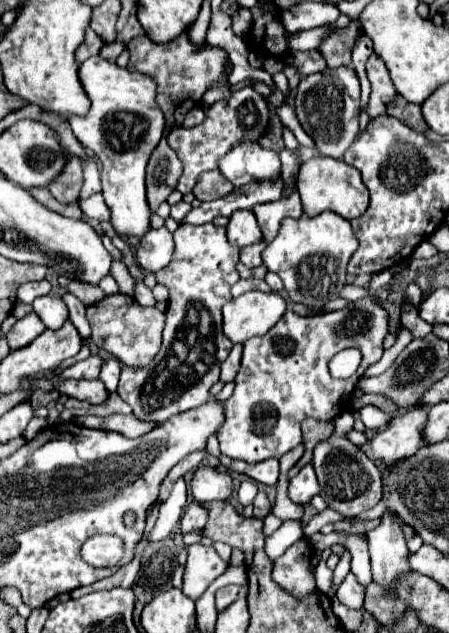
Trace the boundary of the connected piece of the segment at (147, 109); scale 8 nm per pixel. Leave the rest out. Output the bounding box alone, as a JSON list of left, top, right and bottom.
[69,55,163,239]

